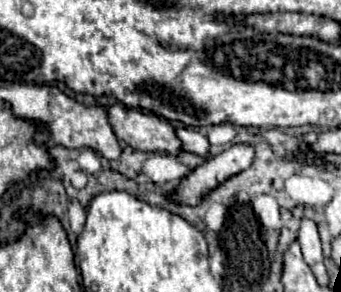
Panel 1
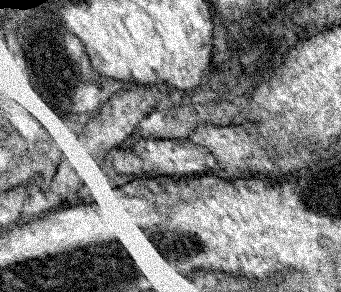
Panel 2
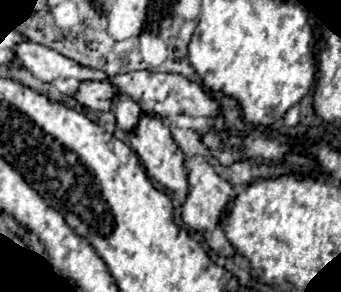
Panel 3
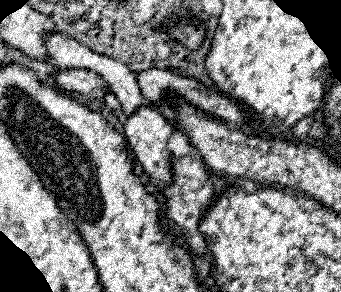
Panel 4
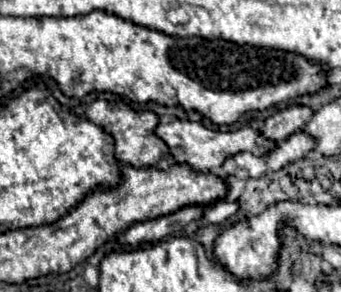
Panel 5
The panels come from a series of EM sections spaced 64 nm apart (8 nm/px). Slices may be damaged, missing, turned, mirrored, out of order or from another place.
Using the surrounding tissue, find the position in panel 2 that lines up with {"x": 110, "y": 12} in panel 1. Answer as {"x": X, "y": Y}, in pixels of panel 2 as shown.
{"x": 251, "y": 260}

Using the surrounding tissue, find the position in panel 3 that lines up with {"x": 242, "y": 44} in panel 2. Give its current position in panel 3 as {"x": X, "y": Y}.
{"x": 297, "y": 144}

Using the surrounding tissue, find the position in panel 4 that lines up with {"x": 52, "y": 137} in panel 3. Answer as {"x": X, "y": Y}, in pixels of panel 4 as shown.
{"x": 54, "y": 121}

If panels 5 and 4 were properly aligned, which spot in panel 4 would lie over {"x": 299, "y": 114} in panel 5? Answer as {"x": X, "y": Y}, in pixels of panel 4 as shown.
{"x": 50, "y": 76}

